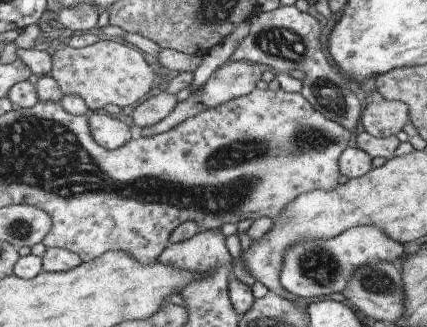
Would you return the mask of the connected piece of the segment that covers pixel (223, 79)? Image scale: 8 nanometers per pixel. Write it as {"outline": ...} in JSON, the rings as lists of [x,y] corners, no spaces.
{"outline":[[[245,61],[229,63],[217,71],[215,70],[207,78],[204,86],[195,91],[191,91],[185,101],[182,103],[176,103],[176,106],[167,115],[164,115],[157,123],[135,132],[135,136],[150,136],[161,132],[167,132],[168,129],[175,127],[184,119],[194,116],[196,113],[199,113],[204,109],[215,107],[220,103],[249,93],[249,91],[255,88],[255,83],[260,79],[261,73],[267,69],[269,68],[266,66]]]}

